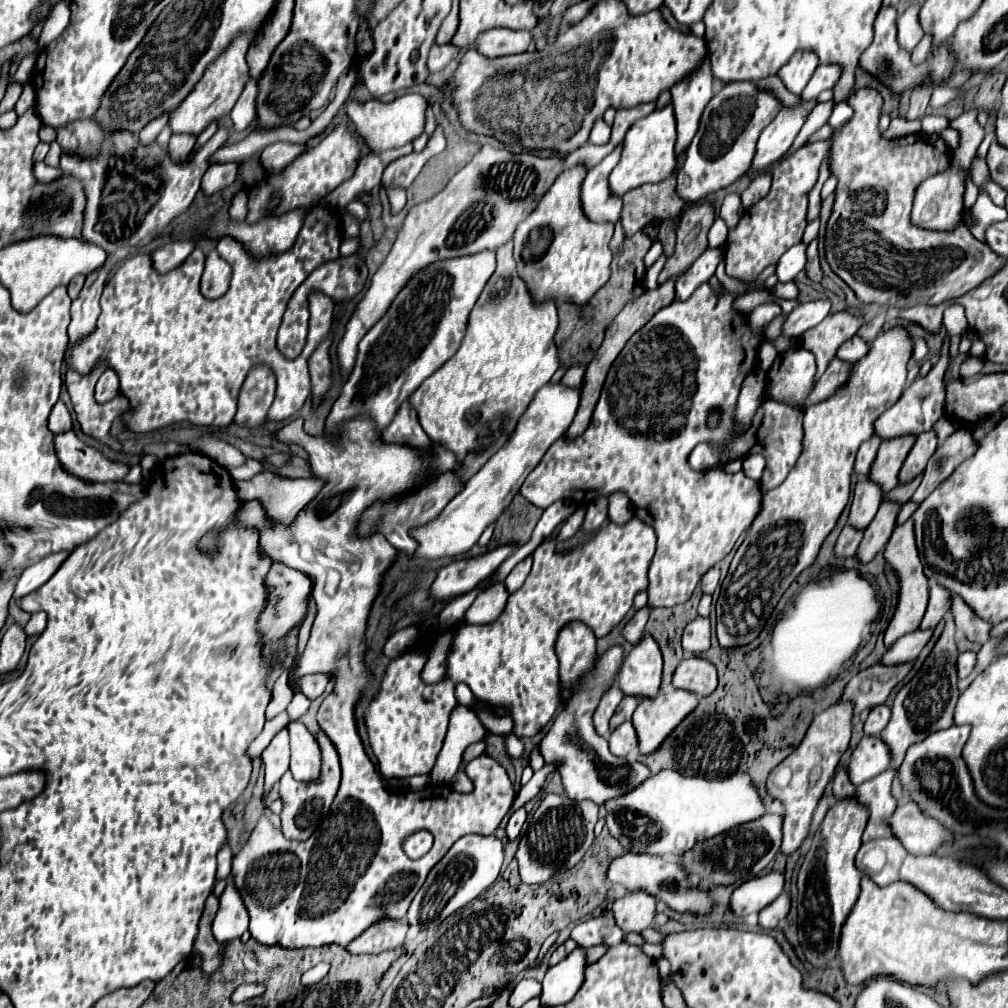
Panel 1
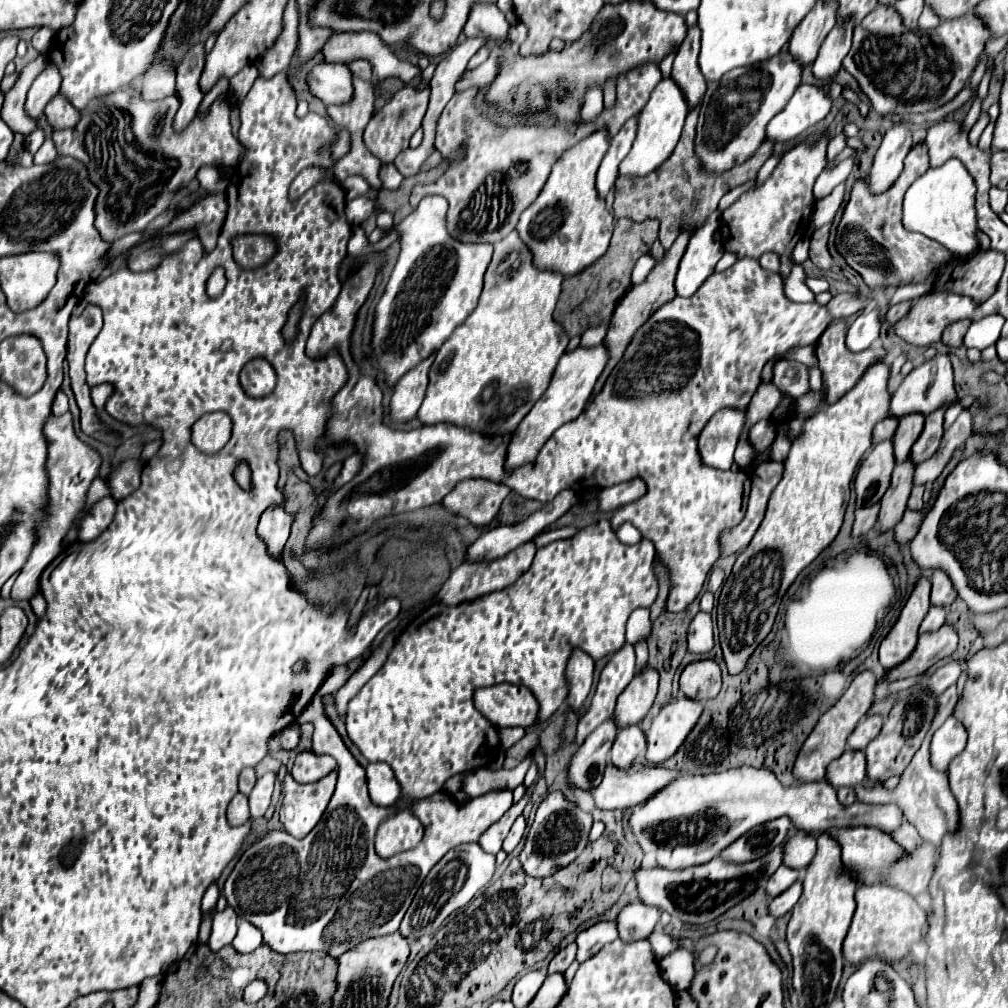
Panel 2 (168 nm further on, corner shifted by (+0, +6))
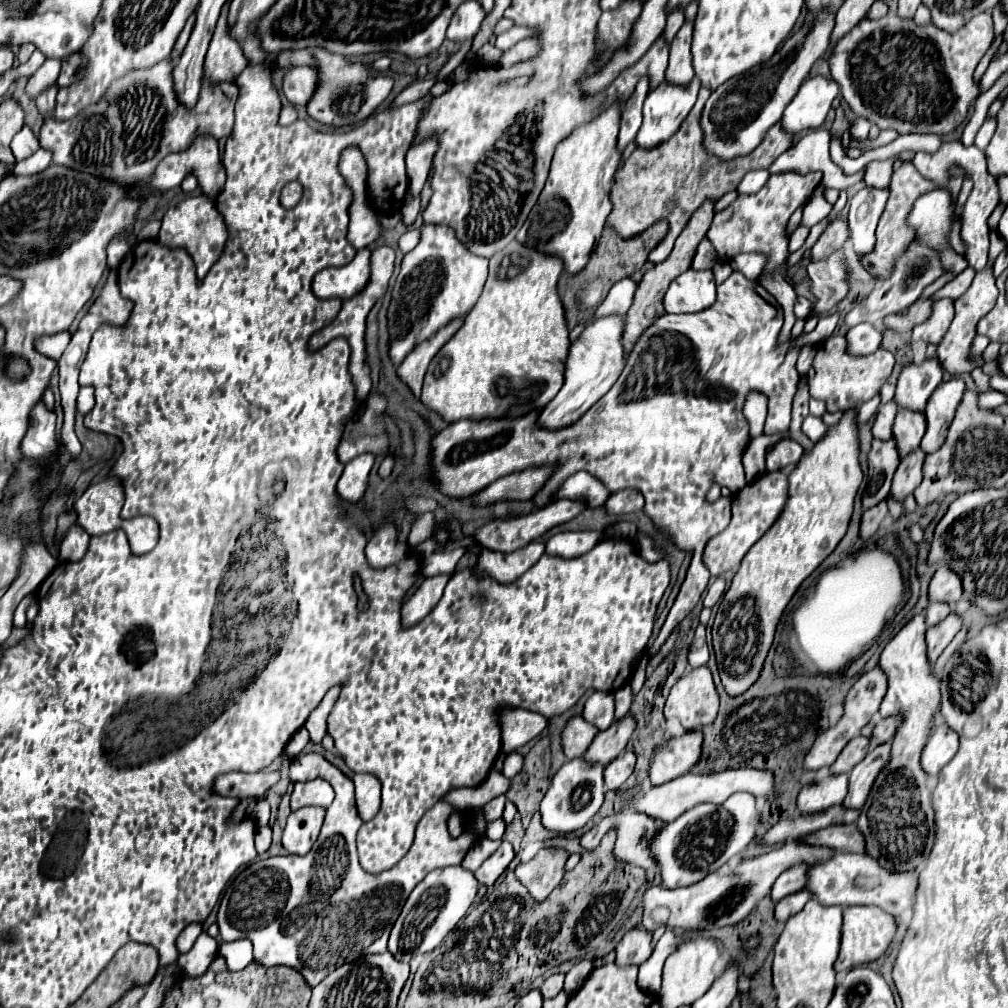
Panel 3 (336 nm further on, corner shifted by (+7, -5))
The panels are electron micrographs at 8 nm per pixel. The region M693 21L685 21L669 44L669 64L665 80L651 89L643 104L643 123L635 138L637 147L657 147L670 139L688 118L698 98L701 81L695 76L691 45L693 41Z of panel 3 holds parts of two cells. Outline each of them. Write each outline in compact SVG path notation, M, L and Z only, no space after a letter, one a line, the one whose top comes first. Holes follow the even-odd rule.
M685 21L669 44L669 64L665 80L676 85L686 86L694 79L693 55L693 21Z
M696 76L686 86L676 85L664 80L658 84L658 87L651 89L643 104L643 123L635 138L637 147L657 147L659 143L670 139L688 118L698 98L699 89L701 89L701 81Z

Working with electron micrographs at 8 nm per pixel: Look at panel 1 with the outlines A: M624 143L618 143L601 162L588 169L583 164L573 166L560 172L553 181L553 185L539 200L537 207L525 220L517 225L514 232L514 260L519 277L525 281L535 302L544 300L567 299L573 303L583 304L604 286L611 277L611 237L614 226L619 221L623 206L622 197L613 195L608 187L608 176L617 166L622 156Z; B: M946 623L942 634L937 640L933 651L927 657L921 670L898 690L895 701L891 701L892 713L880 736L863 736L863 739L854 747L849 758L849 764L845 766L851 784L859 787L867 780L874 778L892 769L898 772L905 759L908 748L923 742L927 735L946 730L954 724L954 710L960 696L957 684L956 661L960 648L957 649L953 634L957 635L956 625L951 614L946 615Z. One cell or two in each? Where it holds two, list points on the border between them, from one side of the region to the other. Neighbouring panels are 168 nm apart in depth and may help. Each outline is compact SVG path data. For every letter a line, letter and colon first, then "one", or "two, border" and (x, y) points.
A: two, border (588, 169), (580, 185), (581, 209), (590, 220), (595, 222), (608, 221), (612, 225)
B: two, border (880, 736), (880, 739), (888, 747), (888, 754), (891, 757), (890, 768)

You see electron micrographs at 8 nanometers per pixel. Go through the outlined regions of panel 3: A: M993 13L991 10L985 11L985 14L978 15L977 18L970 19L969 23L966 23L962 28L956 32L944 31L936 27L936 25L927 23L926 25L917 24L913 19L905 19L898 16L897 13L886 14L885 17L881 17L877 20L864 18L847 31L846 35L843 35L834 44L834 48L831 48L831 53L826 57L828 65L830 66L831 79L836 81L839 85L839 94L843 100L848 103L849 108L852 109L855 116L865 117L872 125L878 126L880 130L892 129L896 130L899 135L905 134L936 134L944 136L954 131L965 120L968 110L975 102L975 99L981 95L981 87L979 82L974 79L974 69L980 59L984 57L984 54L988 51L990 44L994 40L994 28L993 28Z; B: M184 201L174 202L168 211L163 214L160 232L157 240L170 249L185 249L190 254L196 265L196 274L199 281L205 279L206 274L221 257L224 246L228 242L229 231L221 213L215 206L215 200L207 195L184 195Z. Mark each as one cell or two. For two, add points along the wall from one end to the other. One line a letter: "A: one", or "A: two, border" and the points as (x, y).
A: one
B: one

